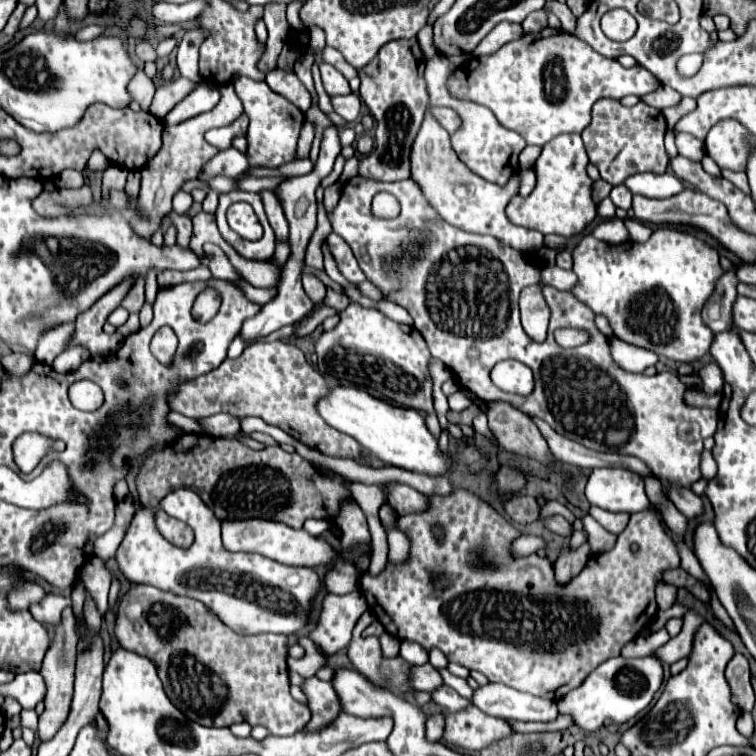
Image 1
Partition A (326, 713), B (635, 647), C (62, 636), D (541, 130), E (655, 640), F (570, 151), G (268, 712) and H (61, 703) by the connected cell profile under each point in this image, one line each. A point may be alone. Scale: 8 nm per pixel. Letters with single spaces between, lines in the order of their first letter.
A
B E
C H
D
F
G

